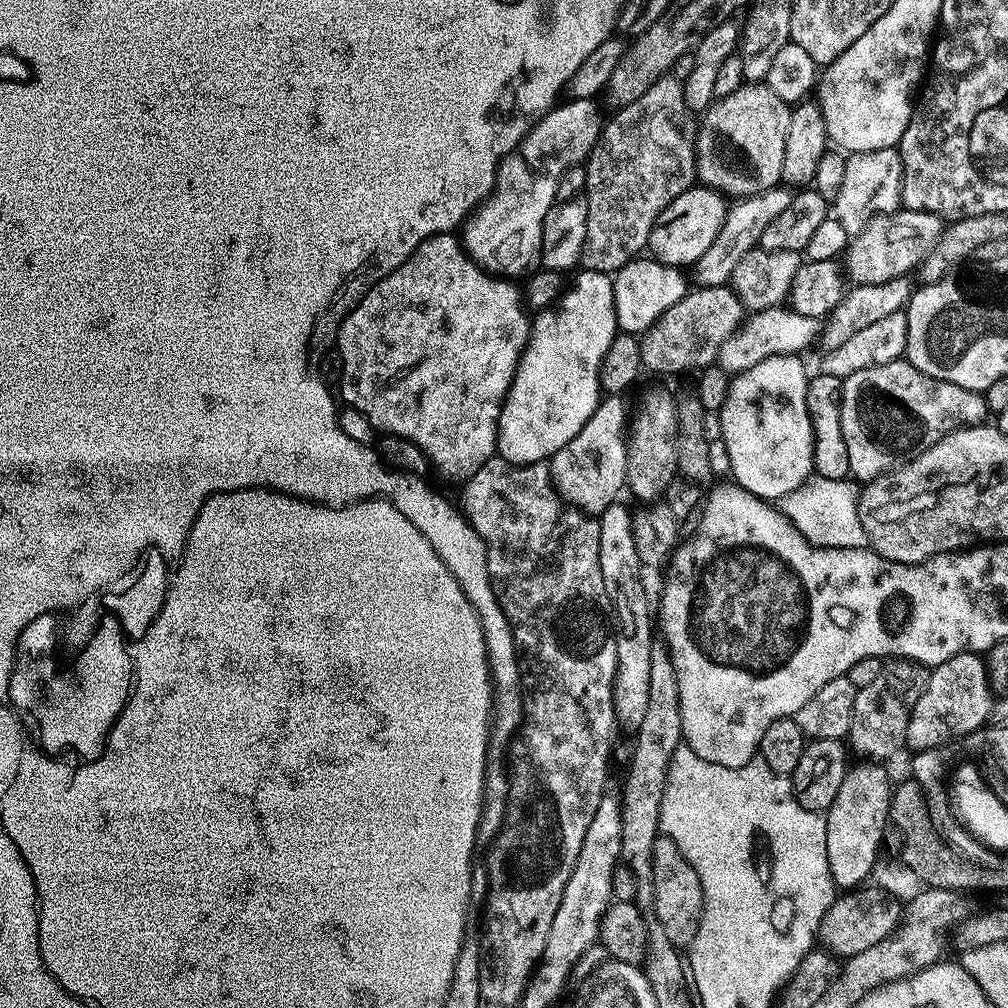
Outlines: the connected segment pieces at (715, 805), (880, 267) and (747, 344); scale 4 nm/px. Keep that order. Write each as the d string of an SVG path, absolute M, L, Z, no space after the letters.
M681 742L673 750L672 760L668 764L664 797L660 807L660 832L669 836L678 846L678 850L682 850L686 862L694 866L698 882L702 882L704 891L704 913L700 919L698 934L694 934L694 942L686 952L686 964L690 969L696 995L704 992L704 996L728 996L728 988L732 988L732 992L740 988L740 996L744 996L744 992L779 993L796 973L796 968L805 954L813 951L812 939L818 936L820 924L838 896L838 889L830 874L830 862L826 858L825 817L821 813L798 806L796 796L792 792L791 779L770 770L770 766L766 766L763 760L753 758L741 768L718 766L714 762L706 762L706 758L698 758L698 754L694 754L694 750L690 750L688 744Z
M901 210L891 212L888 216L875 216L866 228L863 228L858 235L851 237L846 248L848 256L848 268L846 264L846 276L853 285L886 283L890 279L899 276L908 276L912 271L919 269L920 264L928 257L930 250L938 242L942 231L941 217L932 212L910 212Z
M777 306L761 312L753 312L741 323L740 327L720 348L718 363L728 373L735 374L750 370L758 362L771 356L791 356L800 354L803 348L808 348L817 339L822 324L815 316L798 314L791 307Z

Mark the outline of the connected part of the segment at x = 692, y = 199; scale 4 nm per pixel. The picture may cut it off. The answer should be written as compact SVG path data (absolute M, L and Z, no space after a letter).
M693 186L678 194L654 222L650 230L647 251L662 264L673 266L695 265L706 254L710 242L718 234L724 221L726 200L716 189L707 186Z

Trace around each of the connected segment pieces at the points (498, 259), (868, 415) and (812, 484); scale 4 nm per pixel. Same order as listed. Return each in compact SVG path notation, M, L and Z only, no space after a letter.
M519 151L508 153L496 169L496 185L490 195L471 213L462 228L465 252L484 271L501 278L516 278L519 272L529 271L528 263L537 259L540 250L544 219L556 200L552 184L540 180L540 176L532 176L526 164L526 157Z
M902 358L858 370L858 374L843 377L840 393L842 438L846 438L846 450L850 454L850 473L853 477L857 476L860 482L874 480L885 471L884 447L888 440L896 447L897 454L904 456L900 458L911 458L938 443L945 434L955 429L983 425L984 415L988 416L989 412L981 393L954 386L945 380L930 378Z
M813 475L800 484L782 504L793 528L818 548L868 548L868 535L858 518L858 492L848 480Z

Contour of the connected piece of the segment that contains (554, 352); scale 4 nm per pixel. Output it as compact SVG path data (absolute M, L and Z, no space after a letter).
M587 270L579 274L581 276L577 278L576 285L573 288L571 285L555 306L537 311L531 321L528 345L520 355L512 385L508 387L508 395L500 408L500 420L496 424L496 452L511 464L547 461L555 452L562 450L562 446L566 446L578 430L582 430L601 402L600 363L618 331L616 307L612 301L613 277L606 272Z

